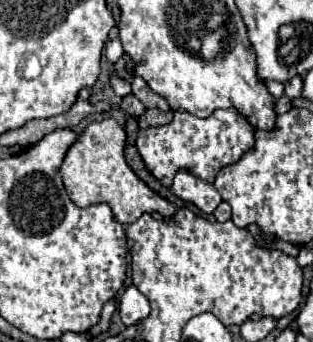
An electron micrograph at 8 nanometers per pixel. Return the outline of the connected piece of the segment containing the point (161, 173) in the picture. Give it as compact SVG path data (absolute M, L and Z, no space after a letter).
M229 107L225 111L215 111L207 119L199 119L191 113L175 111L171 123L163 127L141 129L135 147L143 157L147 171L165 187L173 183L173 177L179 171L189 171L191 175L203 179L205 183L213 183L215 175L223 167L239 161L239 157L253 147L253 133L255 129L235 107Z

